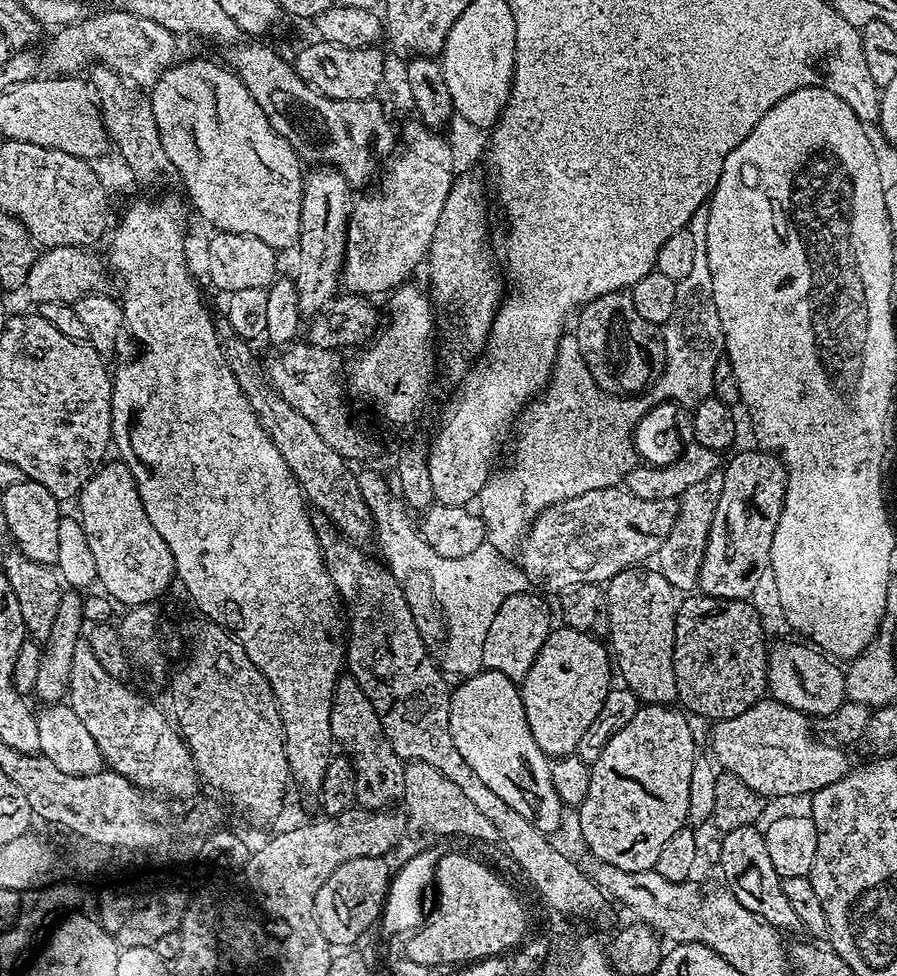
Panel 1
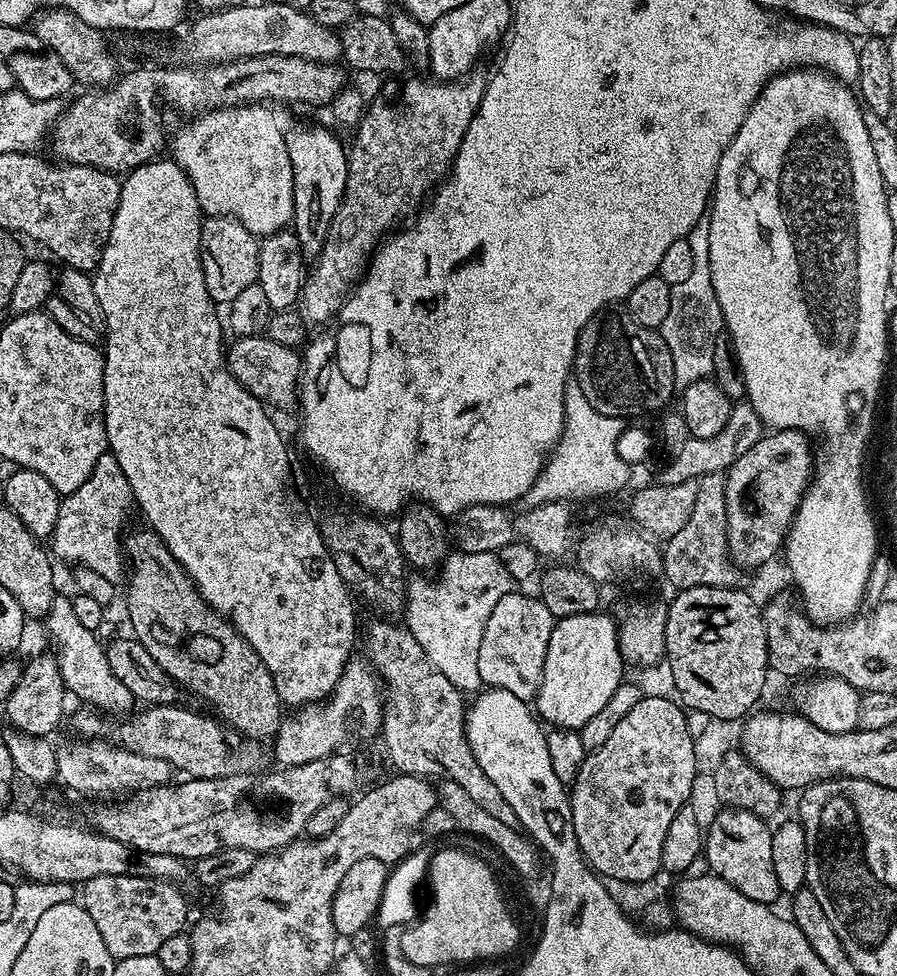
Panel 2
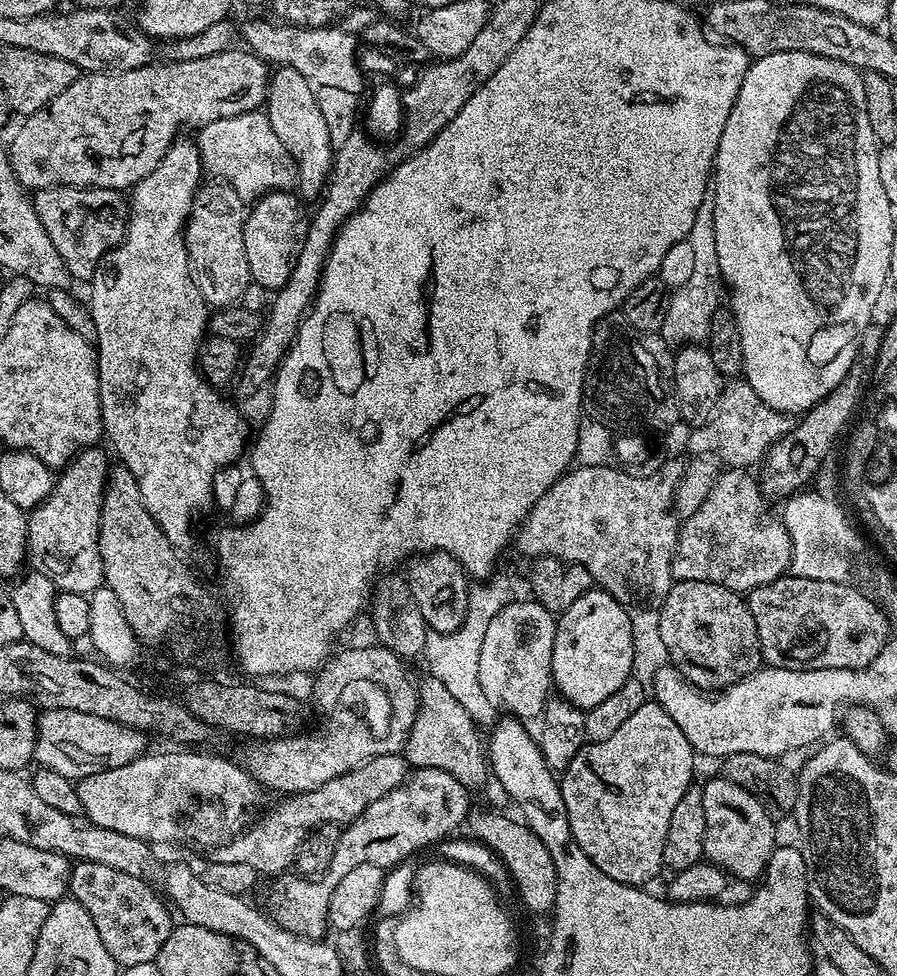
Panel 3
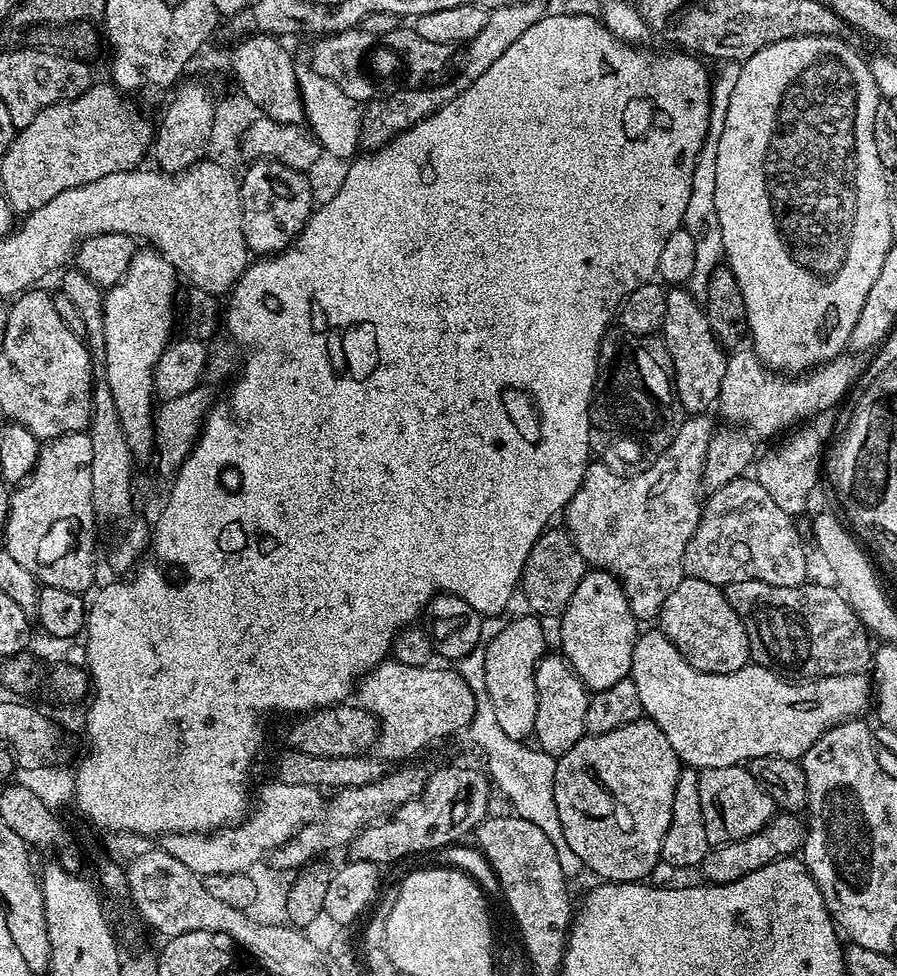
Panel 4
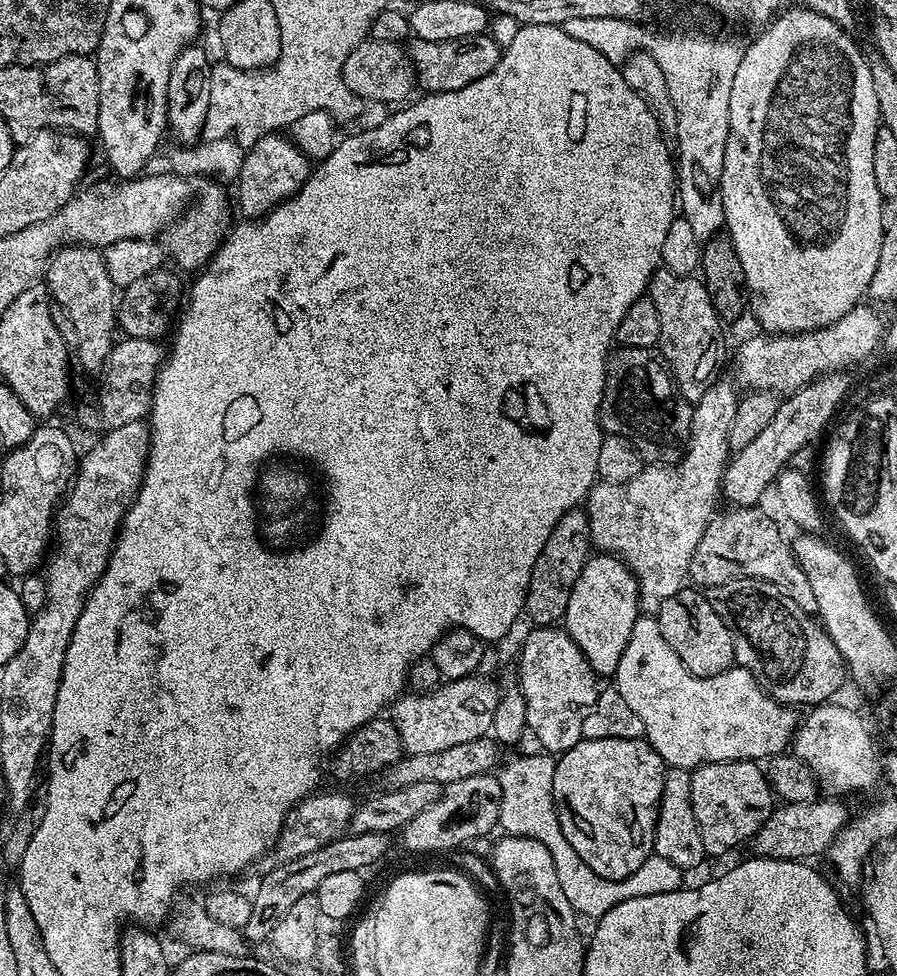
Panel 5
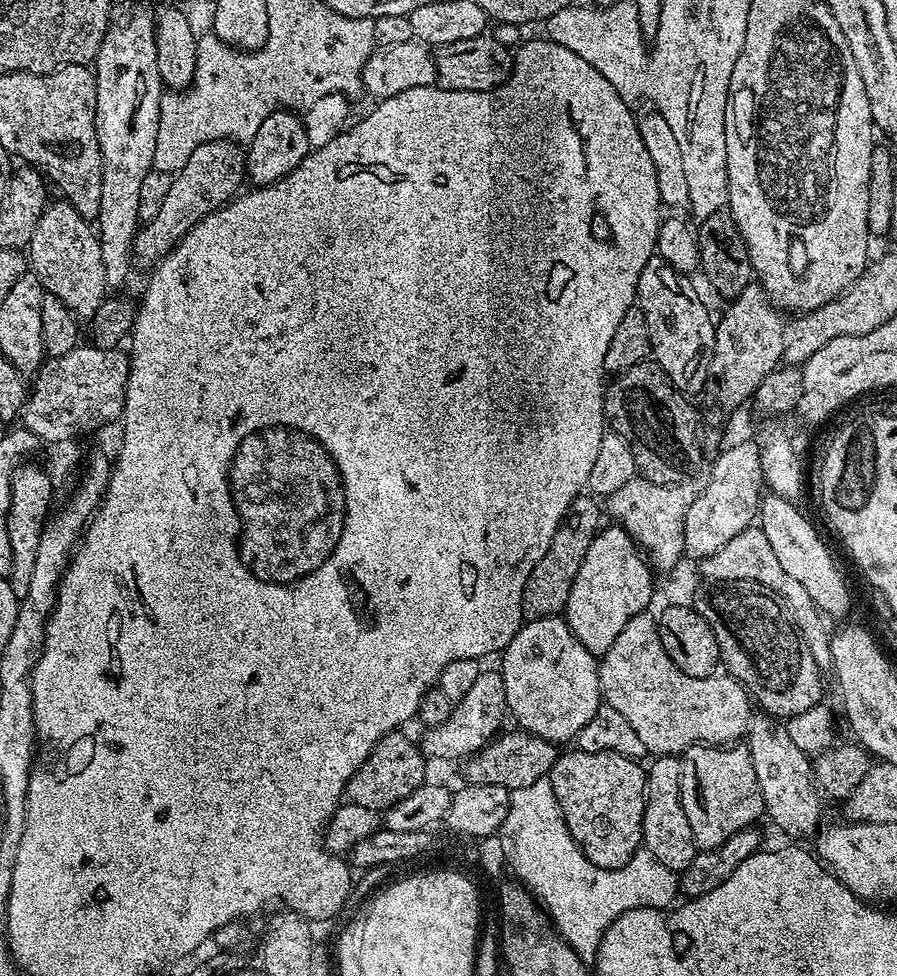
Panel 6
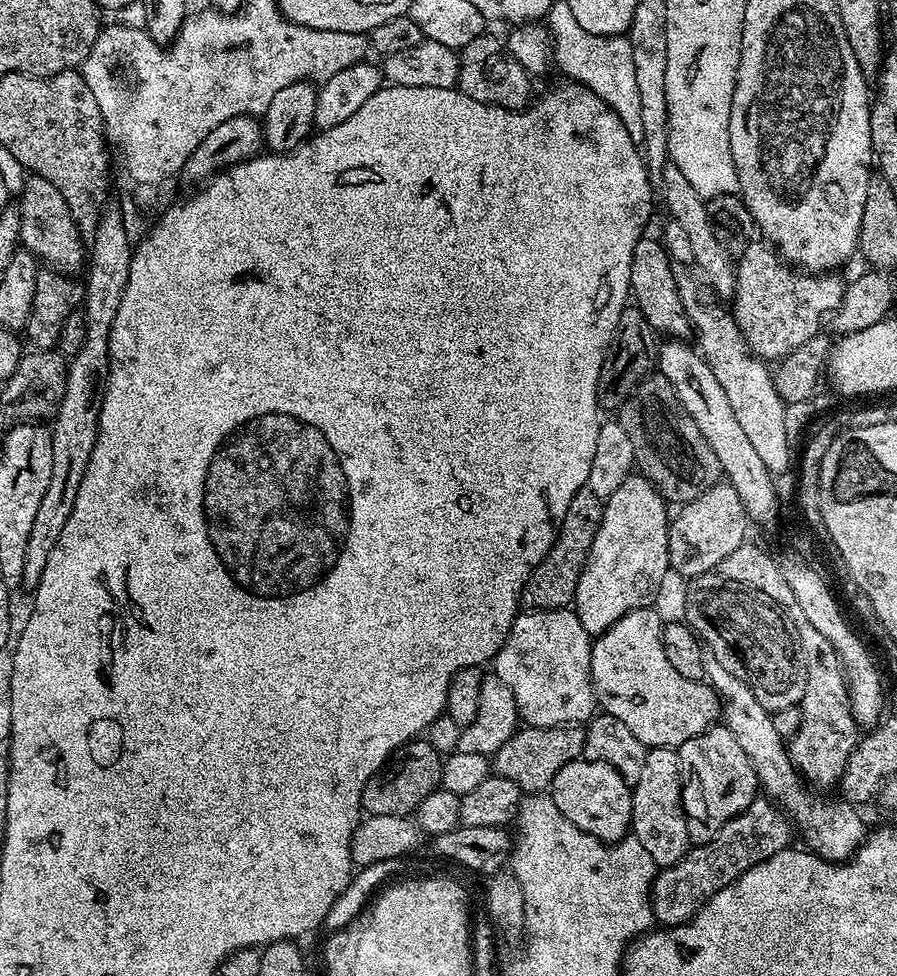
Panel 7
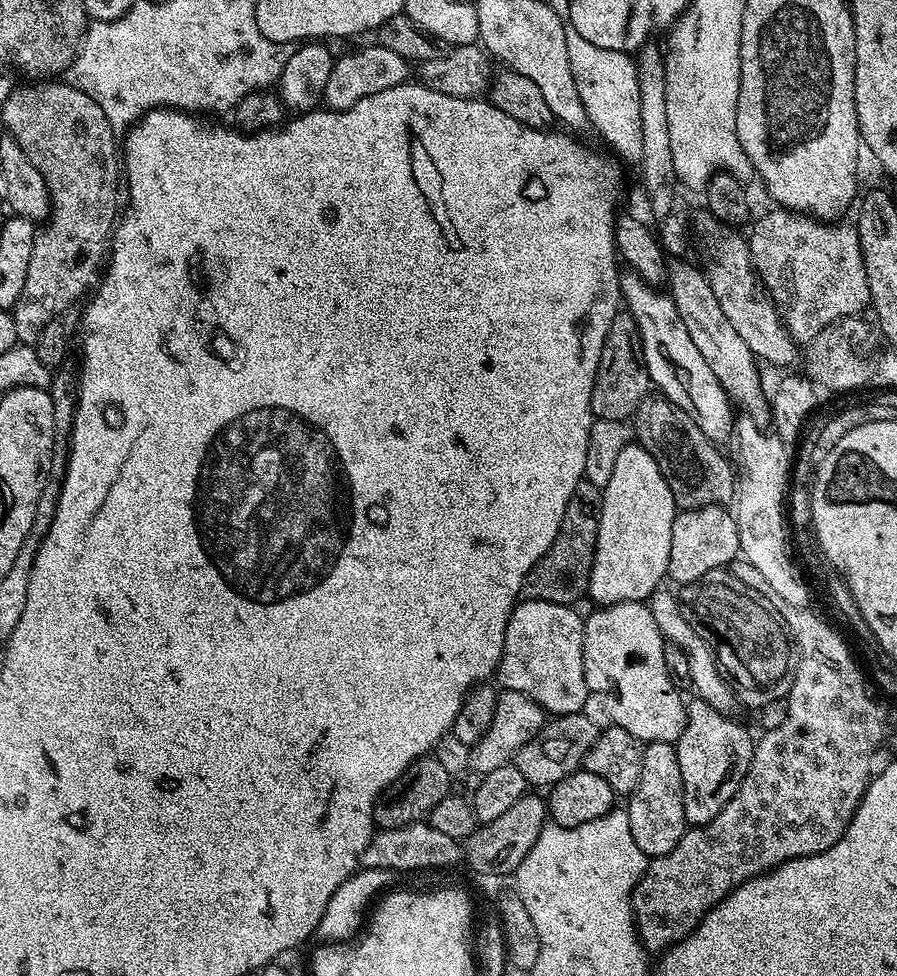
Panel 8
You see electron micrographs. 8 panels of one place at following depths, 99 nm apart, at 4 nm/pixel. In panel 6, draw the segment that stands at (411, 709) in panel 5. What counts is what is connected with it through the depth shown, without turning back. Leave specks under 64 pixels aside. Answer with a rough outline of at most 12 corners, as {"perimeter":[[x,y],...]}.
{"perimeter":[[481,671],[450,718],[419,737],[429,761],[476,755],[509,715],[499,671]]}

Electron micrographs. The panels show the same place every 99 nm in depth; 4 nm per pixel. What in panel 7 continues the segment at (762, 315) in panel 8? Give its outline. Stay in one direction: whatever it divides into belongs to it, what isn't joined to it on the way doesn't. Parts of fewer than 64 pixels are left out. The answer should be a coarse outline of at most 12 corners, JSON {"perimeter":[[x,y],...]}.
{"perimeter":[[669,162],[658,181],[668,216],[720,296],[736,294],[736,264],[706,202]]}

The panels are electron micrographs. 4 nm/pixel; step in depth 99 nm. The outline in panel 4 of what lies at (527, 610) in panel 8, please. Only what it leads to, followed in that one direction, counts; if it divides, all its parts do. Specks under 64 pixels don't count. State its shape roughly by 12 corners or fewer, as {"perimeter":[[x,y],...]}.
{"perimeter":[[563,655],[536,668],[539,751],[559,758],[586,735],[590,692]]}

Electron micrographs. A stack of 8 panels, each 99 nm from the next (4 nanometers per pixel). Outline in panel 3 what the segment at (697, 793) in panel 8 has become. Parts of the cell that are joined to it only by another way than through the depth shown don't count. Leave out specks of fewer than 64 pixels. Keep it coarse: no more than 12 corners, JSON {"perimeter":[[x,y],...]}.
{"perimeter":[[705,783],[704,855],[759,881],[778,844],[754,794]]}

